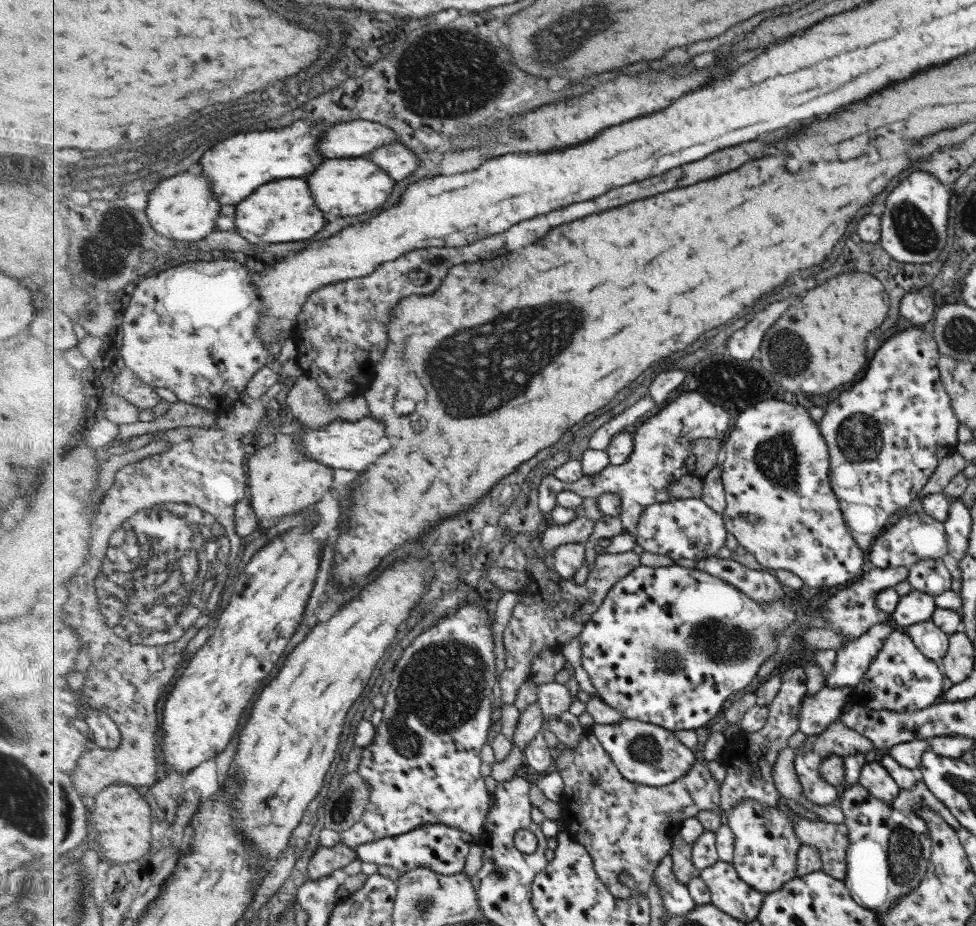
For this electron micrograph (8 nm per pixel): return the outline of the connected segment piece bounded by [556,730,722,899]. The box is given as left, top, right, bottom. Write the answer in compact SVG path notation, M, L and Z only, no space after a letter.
M590 730L585 732L574 751L563 750L556 758L556 764L557 771L565 783L563 798L559 802L562 805L565 831L585 846L594 857L594 867L598 875L619 899L628 899L634 895L629 886L624 886L617 880L621 872L629 873L636 883L636 888L649 893L648 889L653 883L658 866L673 850L674 838L680 834L683 823L703 810L719 810L722 803L721 784L713 777L706 762L700 764L695 761L693 770L687 776L662 787L635 784L622 776L602 741Z

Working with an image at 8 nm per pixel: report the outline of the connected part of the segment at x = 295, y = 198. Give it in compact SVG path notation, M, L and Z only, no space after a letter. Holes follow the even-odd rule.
M305 178L279 179L259 187L249 198L236 205L236 232L253 244L307 240L325 228L329 216L323 216L313 200L313 189ZM295 228L295 230L293 230Z

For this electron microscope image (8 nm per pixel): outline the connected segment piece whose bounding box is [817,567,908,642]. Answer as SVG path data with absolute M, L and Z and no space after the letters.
M907 567L870 568L868 572L863 574L861 579L855 579L855 582L851 583L849 587L841 588L841 590L837 590L831 596L825 598L822 605L817 608L819 616L825 620L825 624L829 628L841 631L850 642L864 635L875 624L883 623L884 620L890 618L890 615L873 609L873 600L880 590L894 587L898 582L905 581L907 574Z

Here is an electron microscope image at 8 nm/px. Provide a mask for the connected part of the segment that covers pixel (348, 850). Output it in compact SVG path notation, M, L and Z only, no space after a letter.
M342 842L333 846L333 848L320 846L310 858L308 876L311 879L319 880L333 874L339 868L343 870L357 858L358 852L356 849Z

